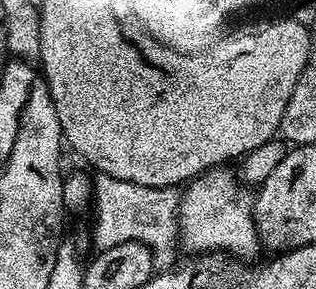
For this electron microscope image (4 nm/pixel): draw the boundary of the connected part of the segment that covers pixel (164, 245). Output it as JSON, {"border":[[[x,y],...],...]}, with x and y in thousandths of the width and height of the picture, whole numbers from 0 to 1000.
{"border":[[[304,599],[294,616],[301,785],[288,796],[297,862],[342,865],[370,844],[453,837],[478,855],[506,910],[535,903],[554,851],[560,865],[570,682],[570,661],[547,644],[408,637],[342,602]]]}

